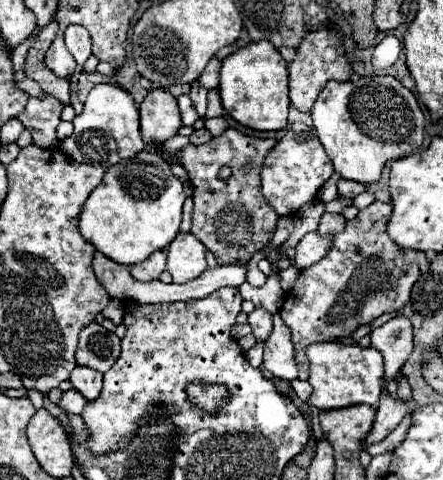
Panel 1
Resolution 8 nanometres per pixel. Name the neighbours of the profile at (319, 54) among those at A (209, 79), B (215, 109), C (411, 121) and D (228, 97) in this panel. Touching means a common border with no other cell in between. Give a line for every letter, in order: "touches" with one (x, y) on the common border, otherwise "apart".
A: apart
B: apart
C: touches (324, 87)
D: touches (288, 84)

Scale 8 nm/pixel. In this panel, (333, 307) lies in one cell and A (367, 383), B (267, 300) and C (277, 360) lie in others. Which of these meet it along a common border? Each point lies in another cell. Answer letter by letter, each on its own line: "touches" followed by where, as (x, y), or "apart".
A: touches (308, 357)
B: touches (282, 301)
C: touches (291, 341)

